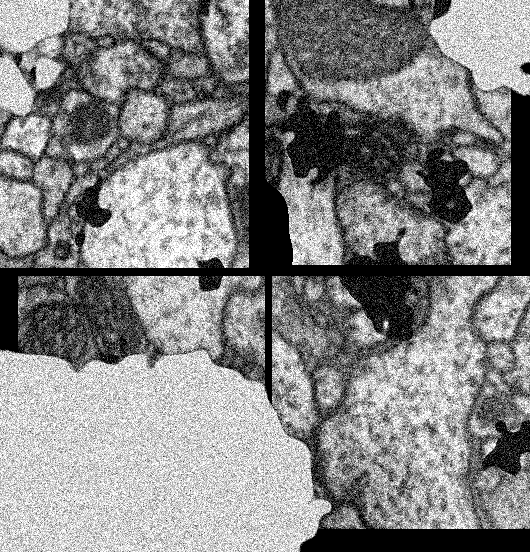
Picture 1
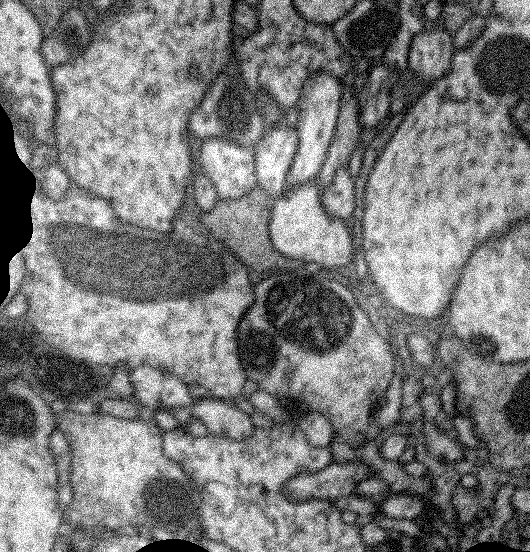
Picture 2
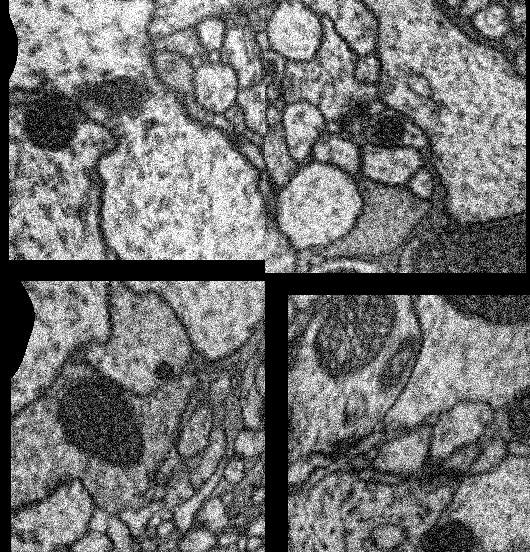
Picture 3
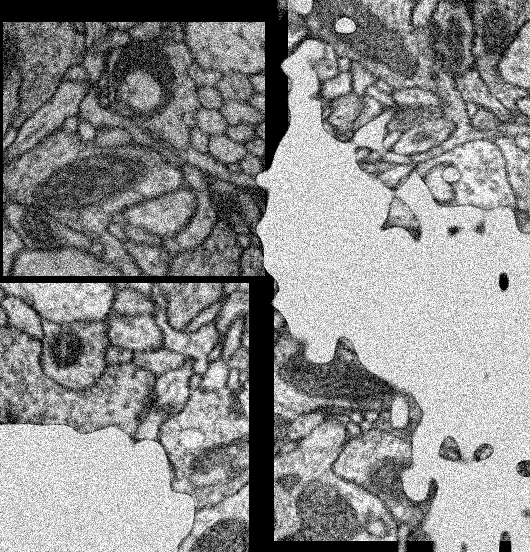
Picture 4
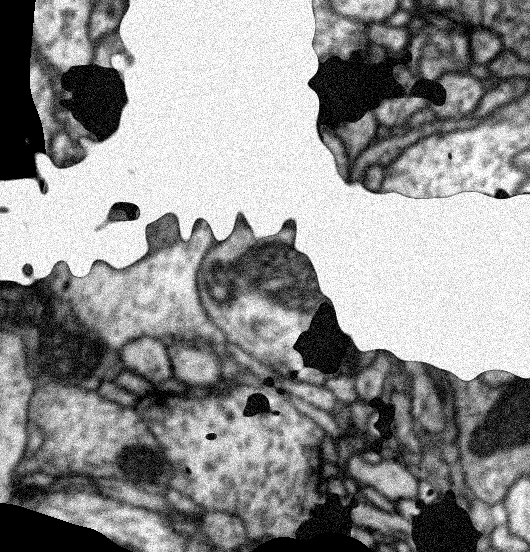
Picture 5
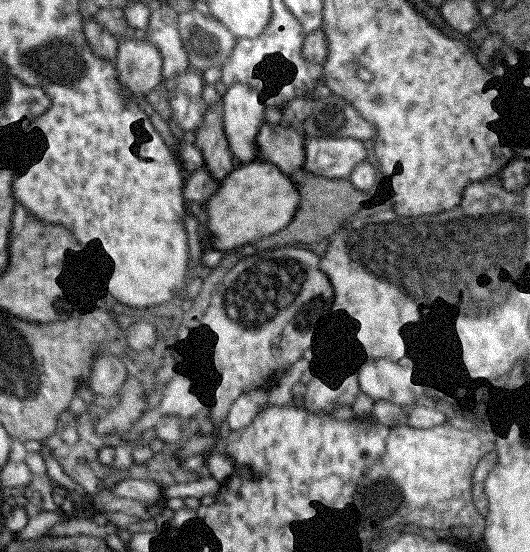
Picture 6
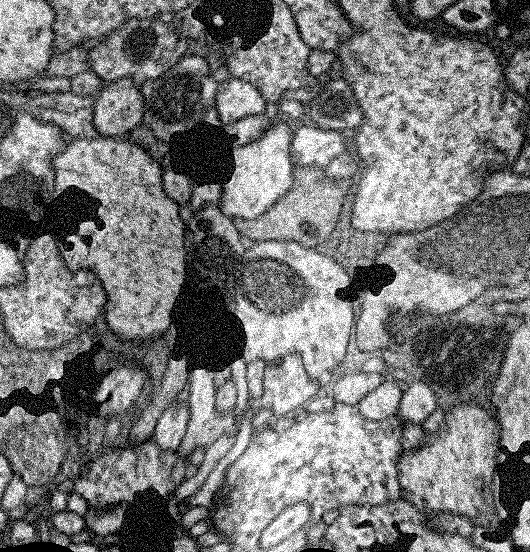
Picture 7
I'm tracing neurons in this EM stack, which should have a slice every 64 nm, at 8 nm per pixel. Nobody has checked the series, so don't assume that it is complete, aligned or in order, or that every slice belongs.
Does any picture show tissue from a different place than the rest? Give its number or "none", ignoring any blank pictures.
4

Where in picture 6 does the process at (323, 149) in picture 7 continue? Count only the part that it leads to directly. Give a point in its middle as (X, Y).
(332, 158)

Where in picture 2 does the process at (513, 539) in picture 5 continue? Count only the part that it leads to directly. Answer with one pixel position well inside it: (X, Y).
(524, 501)

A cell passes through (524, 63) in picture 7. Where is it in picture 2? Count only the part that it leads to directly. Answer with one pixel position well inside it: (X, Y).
(72, 38)

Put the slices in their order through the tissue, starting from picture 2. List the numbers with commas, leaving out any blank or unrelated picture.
2, 6, 3, 5, 1, 7

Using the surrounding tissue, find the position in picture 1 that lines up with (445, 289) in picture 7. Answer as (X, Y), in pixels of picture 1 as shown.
(379, 82)

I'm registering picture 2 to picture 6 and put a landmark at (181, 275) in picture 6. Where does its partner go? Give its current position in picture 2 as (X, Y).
(379, 282)

